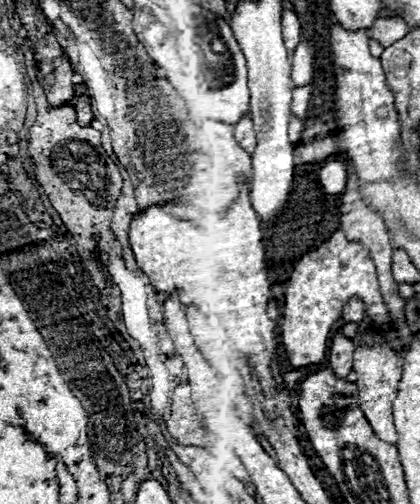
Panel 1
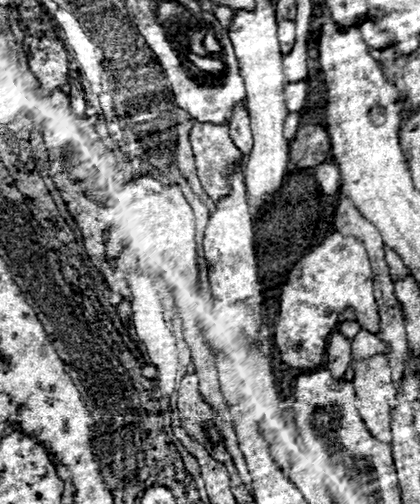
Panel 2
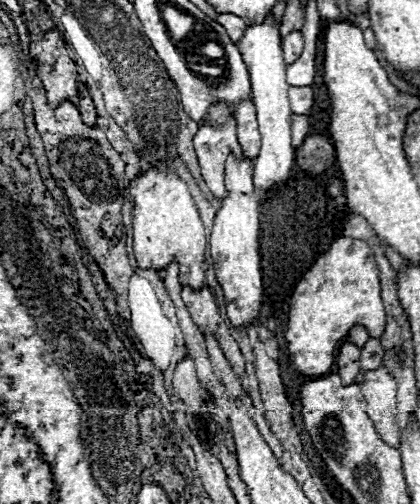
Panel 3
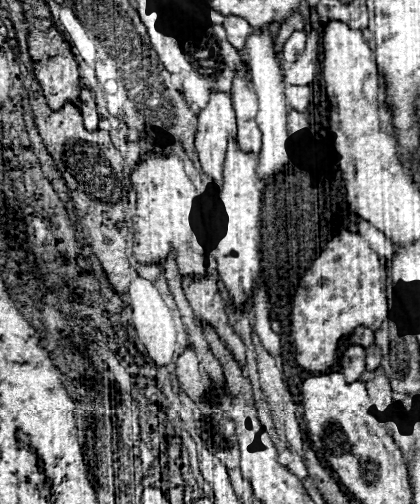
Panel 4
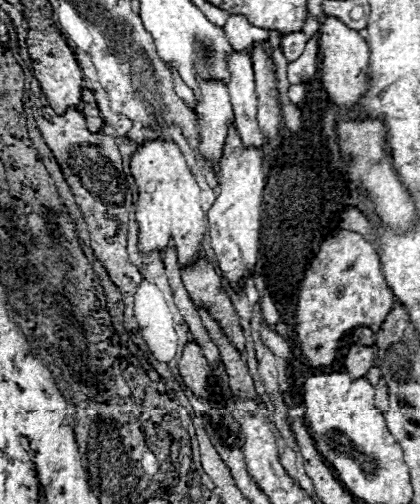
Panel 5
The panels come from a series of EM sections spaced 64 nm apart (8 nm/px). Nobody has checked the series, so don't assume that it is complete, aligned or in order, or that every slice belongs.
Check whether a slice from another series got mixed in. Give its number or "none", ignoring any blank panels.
none

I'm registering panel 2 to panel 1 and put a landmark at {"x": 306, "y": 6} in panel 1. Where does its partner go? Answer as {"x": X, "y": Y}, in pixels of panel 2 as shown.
{"x": 301, "y": 9}

